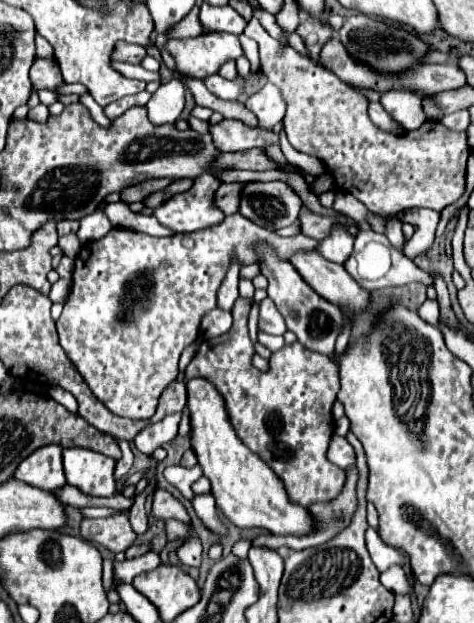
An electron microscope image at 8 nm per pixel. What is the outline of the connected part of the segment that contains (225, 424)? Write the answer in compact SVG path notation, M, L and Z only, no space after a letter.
M202 378L190 380L186 388L192 424L192 450L198 456L204 476L212 482L212 494L222 514L238 528L256 526L280 536L308 536L308 532L312 532L316 526L316 518L308 512L308 508L292 502L284 482L260 460L260 456L240 442L228 420L224 398L218 394L218 390Z

